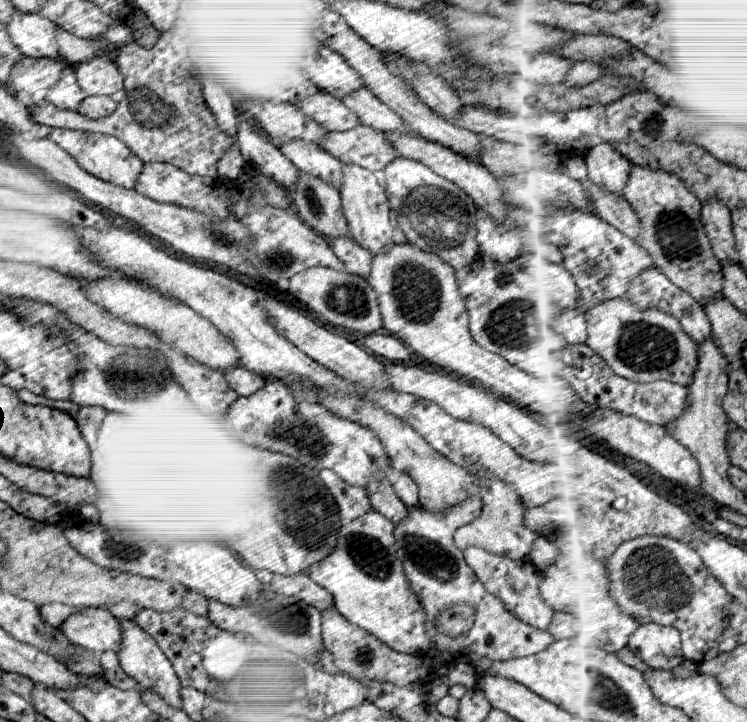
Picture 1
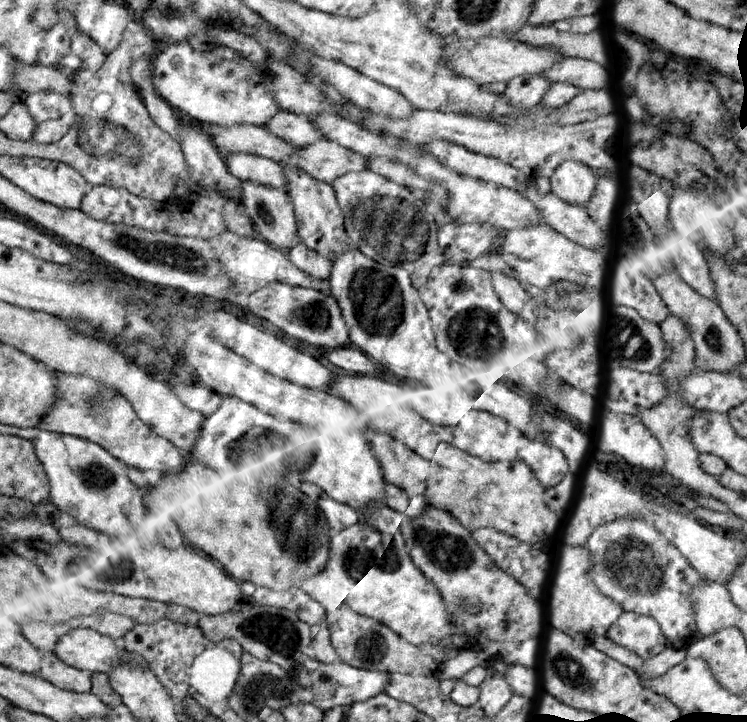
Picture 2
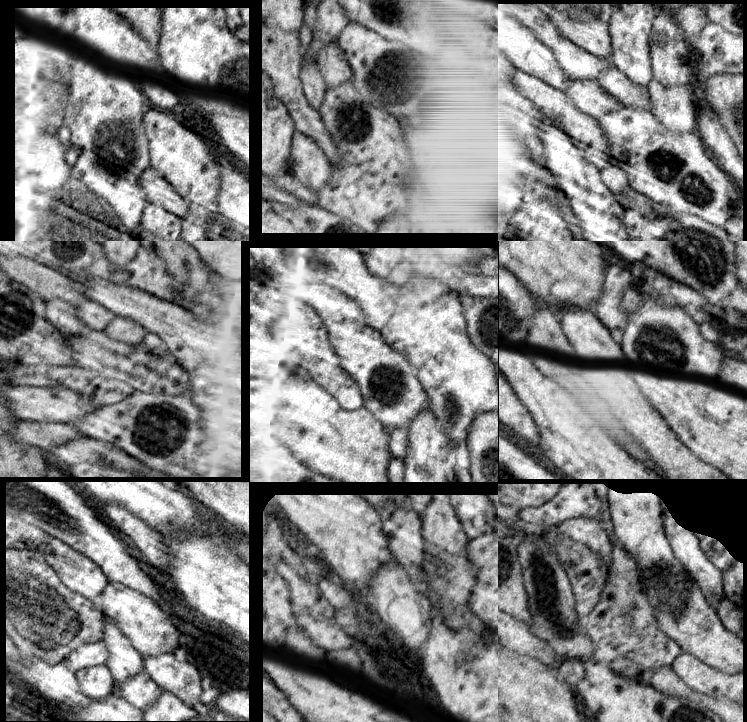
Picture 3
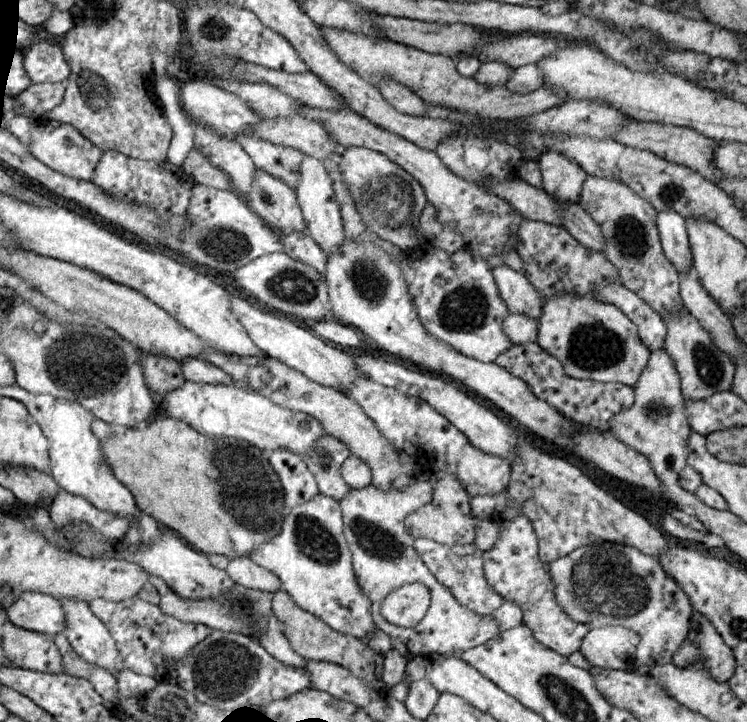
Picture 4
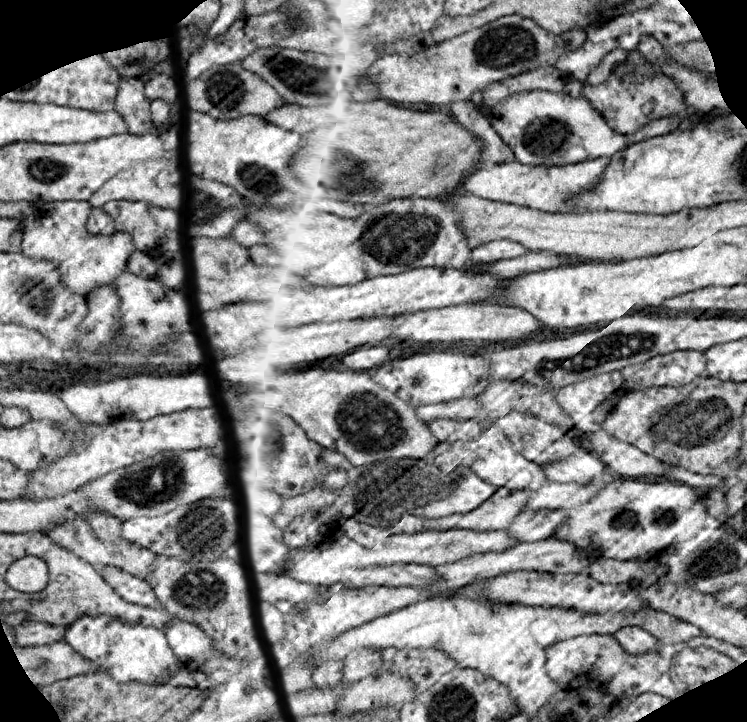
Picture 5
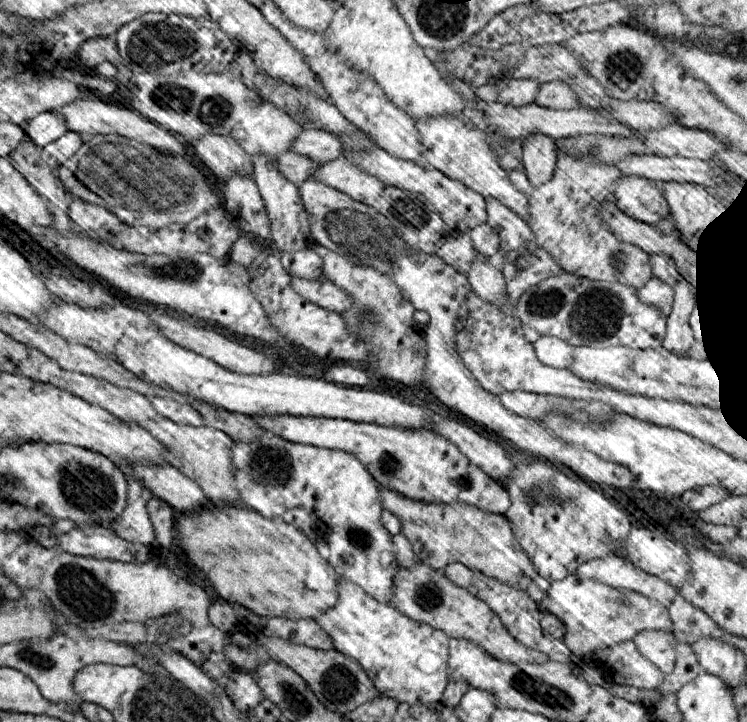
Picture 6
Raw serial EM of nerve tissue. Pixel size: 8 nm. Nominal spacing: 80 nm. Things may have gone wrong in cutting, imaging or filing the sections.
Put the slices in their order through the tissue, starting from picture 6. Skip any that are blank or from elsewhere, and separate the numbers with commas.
6, 3, 5, 2, 1, 4

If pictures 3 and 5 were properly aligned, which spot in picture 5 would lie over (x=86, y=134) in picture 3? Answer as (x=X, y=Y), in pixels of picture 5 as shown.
(x=336, y=435)

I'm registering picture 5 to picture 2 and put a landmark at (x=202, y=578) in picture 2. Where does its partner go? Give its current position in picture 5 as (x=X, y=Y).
(x=412, y=82)

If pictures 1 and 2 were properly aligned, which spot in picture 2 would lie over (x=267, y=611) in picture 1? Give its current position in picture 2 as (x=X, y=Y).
(x=255, y=624)

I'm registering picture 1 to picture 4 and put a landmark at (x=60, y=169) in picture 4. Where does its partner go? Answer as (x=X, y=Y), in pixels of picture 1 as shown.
(x=108, y=182)

